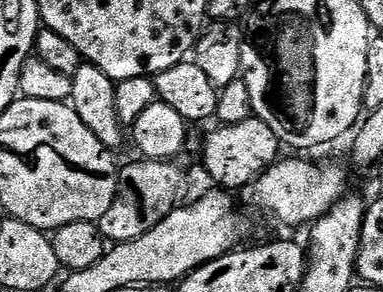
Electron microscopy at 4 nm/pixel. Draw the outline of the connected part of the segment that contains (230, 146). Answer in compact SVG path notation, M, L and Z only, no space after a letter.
M248 115L245 121L236 121L233 125L224 125L216 129L204 141L204 169L213 182L213 186L225 191L247 190L267 169L276 164L281 156L280 141L254 115Z

